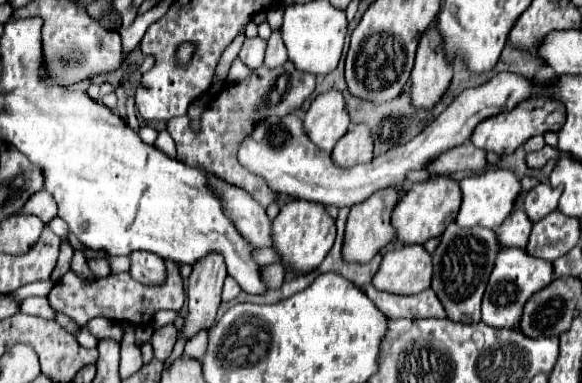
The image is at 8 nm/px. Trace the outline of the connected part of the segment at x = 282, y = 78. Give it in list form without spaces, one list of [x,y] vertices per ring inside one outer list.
[[[287,61],[285,65],[271,69],[271,71],[255,69],[249,79],[235,83],[235,85],[225,85],[223,91],[217,93],[217,97],[209,103],[207,111],[203,113],[199,135],[195,135],[191,131],[187,115],[173,117],[167,121],[167,131],[171,133],[171,137],[177,143],[177,159],[183,161],[185,165],[201,167],[205,171],[211,171],[211,173],[223,177],[225,181],[251,193],[251,197],[255,197],[255,201],[259,201],[263,207],[267,207],[269,203],[273,203],[273,191],[261,177],[249,173],[243,165],[237,163],[235,149],[237,149],[239,141],[247,133],[251,133],[251,129],[257,121],[265,119],[271,113],[285,115],[285,113],[299,111],[303,101],[309,99],[313,91],[315,91],[315,77],[311,77],[311,73],[299,73],[299,69],[295,69],[295,65],[291,65],[291,61]]]

